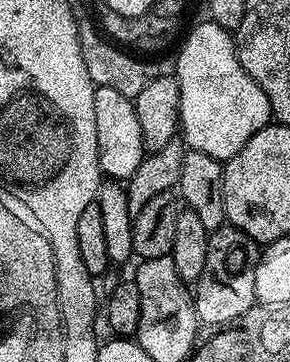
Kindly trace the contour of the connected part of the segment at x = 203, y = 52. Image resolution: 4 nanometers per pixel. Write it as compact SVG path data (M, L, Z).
M202 19L185 37L177 53L175 76L179 83L181 127L179 137L189 149L203 151L222 163L236 153L264 125L270 124L271 110L267 95L243 71L237 58L237 46L231 43L230 30Z

